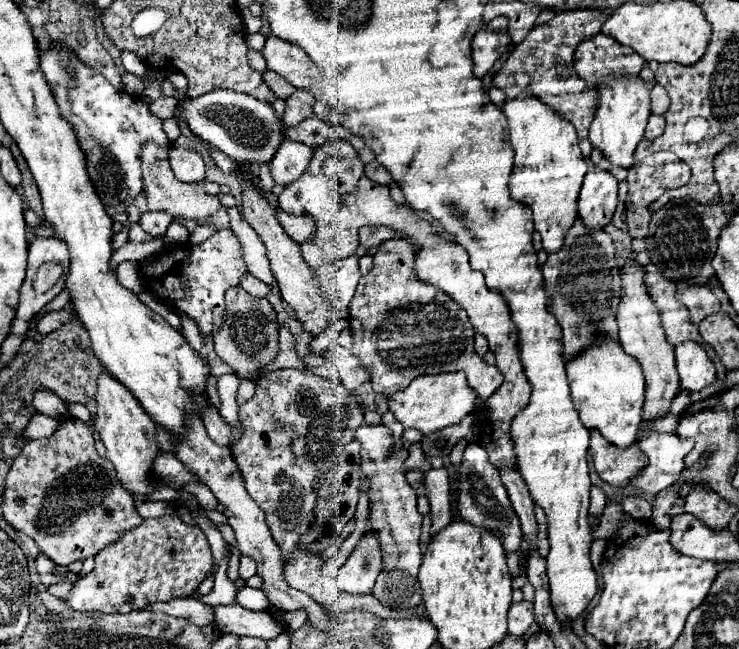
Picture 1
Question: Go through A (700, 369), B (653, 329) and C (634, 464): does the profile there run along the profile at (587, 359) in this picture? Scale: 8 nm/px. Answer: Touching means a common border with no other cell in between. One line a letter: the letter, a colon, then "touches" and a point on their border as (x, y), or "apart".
A: apart
B: touches (643, 375)
C: touches (610, 441)

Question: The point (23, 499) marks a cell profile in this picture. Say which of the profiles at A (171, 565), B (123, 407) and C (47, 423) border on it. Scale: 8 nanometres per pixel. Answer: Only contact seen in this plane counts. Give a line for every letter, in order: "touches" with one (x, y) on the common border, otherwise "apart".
A: touches (118, 536)
B: touches (119, 479)
C: touches (46, 437)

